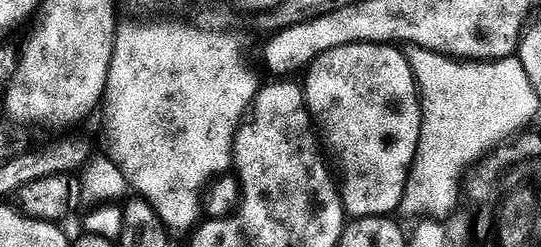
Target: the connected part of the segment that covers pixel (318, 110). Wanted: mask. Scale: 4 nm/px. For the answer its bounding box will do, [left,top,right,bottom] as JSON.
[302,44,423,218]

